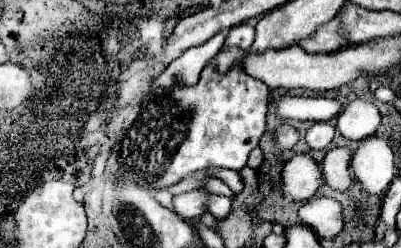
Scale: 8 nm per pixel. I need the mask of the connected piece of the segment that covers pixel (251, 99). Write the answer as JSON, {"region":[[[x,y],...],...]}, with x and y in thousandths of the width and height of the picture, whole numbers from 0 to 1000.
{"region":[[[534,238],[519,246],[501,286],[501,310],[486,343],[441,343],[431,359],[382,359],[382,383],[367,407],[367,431],[352,431],[352,456],[317,472],[302,512],[302,544],[287,593],[272,617],[267,665],[287,730],[337,738],[362,770],[421,762],[426,746],[466,722],[506,681],[561,673],[561,681],[606,681],[631,593],[646,585],[661,536],[661,472],[671,423],[671,359],[656,327],[621,310],[589,262],[566,294],[549,298],[534,266]]]}

